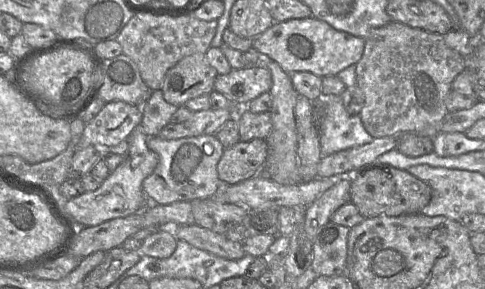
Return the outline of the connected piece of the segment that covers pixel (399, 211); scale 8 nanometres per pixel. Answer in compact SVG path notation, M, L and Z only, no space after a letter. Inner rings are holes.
M375 162L351 176L351 202L365 218L419 214L431 198L432 188L427 182L390 165Z

